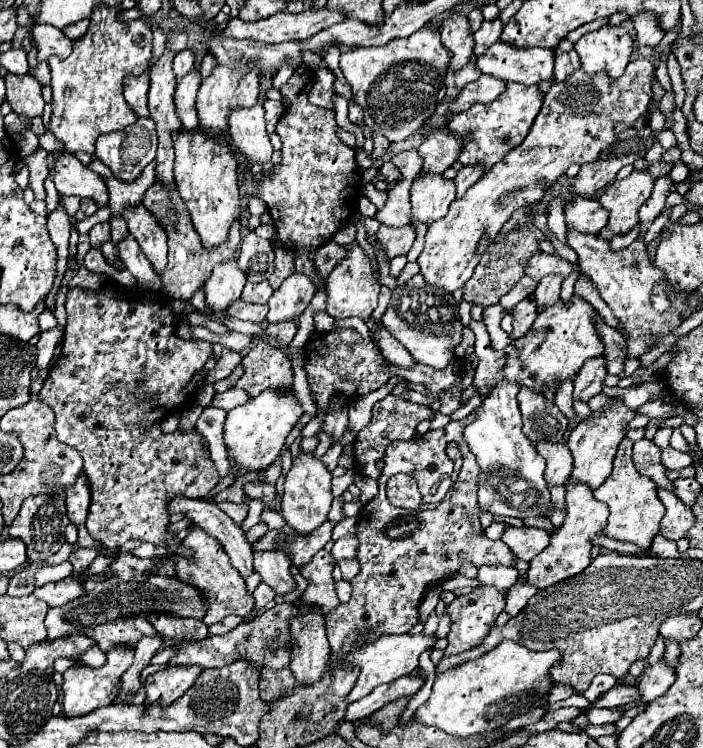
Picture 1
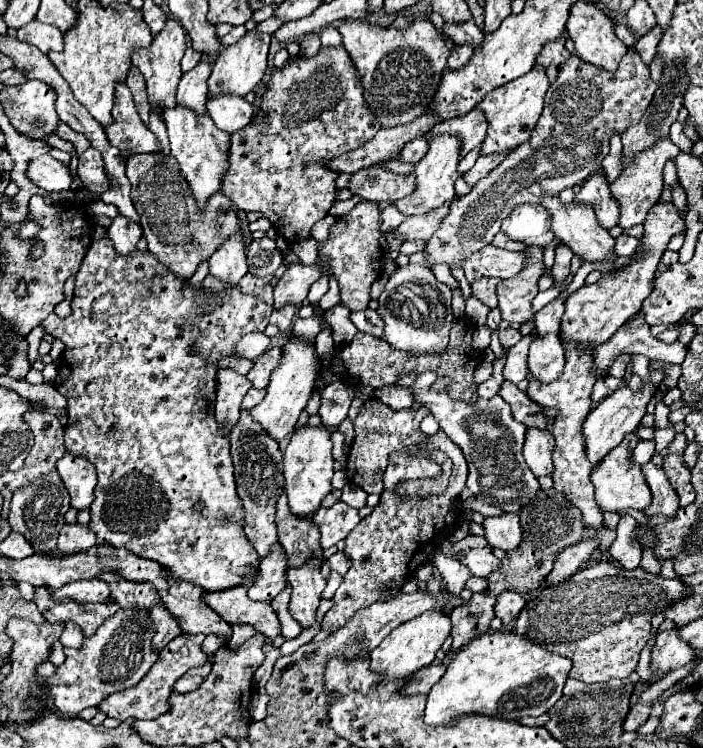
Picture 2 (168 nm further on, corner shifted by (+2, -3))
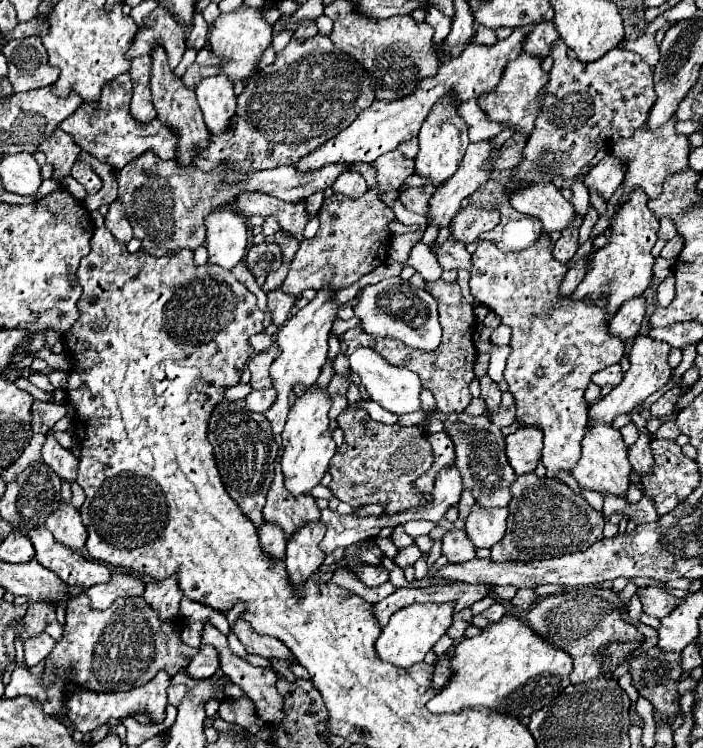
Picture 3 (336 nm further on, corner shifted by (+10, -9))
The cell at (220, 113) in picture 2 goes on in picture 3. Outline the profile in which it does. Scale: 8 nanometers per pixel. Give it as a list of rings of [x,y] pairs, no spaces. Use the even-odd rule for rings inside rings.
[[[225,75],[209,77],[199,83],[195,89],[201,113],[205,117],[205,125],[213,135],[223,135],[237,111],[237,101],[233,95],[233,85]]]

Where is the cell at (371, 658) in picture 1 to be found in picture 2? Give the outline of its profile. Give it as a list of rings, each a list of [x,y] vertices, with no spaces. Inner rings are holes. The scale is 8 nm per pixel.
[[[425,611],[393,629],[373,651],[371,651],[371,671],[385,675],[387,681],[395,677],[407,677],[421,667],[435,661],[435,653],[441,649],[443,641],[451,631],[451,619],[441,611]]]

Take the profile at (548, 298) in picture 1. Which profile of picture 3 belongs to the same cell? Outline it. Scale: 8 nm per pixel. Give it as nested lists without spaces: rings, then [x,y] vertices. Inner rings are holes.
[[[573,227],[573,231],[565,231],[565,235],[561,235],[561,239],[555,243],[553,247],[553,257],[559,261],[559,263],[567,263],[579,249],[579,243],[577,243],[577,231],[579,227]]]

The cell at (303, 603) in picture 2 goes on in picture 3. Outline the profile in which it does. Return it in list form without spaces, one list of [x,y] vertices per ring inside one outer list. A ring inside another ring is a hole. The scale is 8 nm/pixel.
[[[317,521],[305,525],[301,531],[297,531],[297,535],[293,535],[293,539],[287,541],[285,569],[289,573],[289,583],[293,583],[293,587],[305,587],[309,575],[313,575],[317,567],[323,563],[325,553],[319,549],[323,535],[325,527],[321,527],[321,521]]]

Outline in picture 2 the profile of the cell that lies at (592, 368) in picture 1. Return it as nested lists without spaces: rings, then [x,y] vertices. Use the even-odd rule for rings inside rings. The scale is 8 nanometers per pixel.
[[[639,311],[633,319],[629,319],[625,325],[621,325],[621,329],[609,339],[605,341],[605,345],[597,345],[595,347],[595,369],[597,369],[597,377],[603,379],[607,377],[607,369],[609,365],[613,365],[617,355],[645,355],[647,359],[655,359],[655,361],[665,361],[665,363],[673,363],[673,365],[681,365],[687,353],[687,347],[681,345],[679,341],[675,341],[673,345],[661,343],[659,339],[655,339],[649,333],[649,325],[643,319],[645,315]]]

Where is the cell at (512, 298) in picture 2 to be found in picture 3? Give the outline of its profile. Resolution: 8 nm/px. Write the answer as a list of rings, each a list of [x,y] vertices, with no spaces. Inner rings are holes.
[[[541,233],[539,241],[537,241],[535,245],[531,245],[529,249],[517,251],[517,253],[503,253],[503,251],[497,249],[495,243],[483,241],[483,243],[477,247],[477,251],[473,253],[473,271],[471,271],[471,281],[469,281],[469,285],[471,285],[473,297],[475,297],[479,303],[487,305],[493,313],[497,313],[497,315],[501,317],[501,323],[509,325],[511,331],[513,331],[513,335],[511,335],[511,349],[513,349],[513,351],[511,351],[509,359],[507,359],[505,381],[507,381],[509,391],[511,391],[511,395],[515,397],[515,403],[517,403],[517,421],[525,421],[527,425],[535,425],[535,427],[539,427],[539,429],[543,431],[543,445],[545,445],[545,447],[543,447],[541,463],[543,463],[543,467],[547,469],[547,477],[551,477],[551,479],[563,483],[563,481],[557,477],[557,473],[561,473],[561,471],[571,473],[571,469],[573,469],[573,467],[577,465],[577,461],[581,459],[581,441],[583,441],[583,435],[585,435],[587,411],[589,411],[589,405],[587,405],[587,401],[583,399],[583,393],[585,393],[587,385],[591,383],[591,375],[593,375],[595,371],[601,371],[603,367],[609,367],[609,365],[615,365],[615,363],[621,361],[621,357],[623,357],[623,353],[625,353],[625,343],[623,343],[621,339],[609,335],[607,323],[605,323],[605,311],[601,311],[601,307],[585,307],[585,303],[577,303],[577,301],[573,301],[573,299],[569,299],[569,297],[559,297],[559,283],[561,283],[561,279],[563,279],[565,273],[567,273],[567,265],[557,263],[557,261],[553,259],[553,255],[551,255],[551,249],[553,249],[553,243],[549,241],[549,235],[545,235],[545,233]]]

